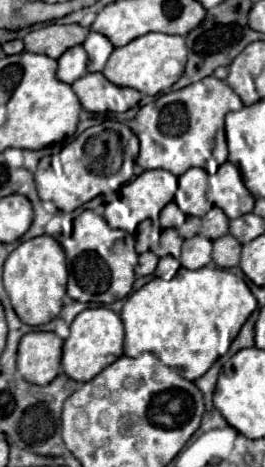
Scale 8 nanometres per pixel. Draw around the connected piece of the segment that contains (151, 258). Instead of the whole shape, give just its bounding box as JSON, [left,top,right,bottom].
[135,251,159,275]

